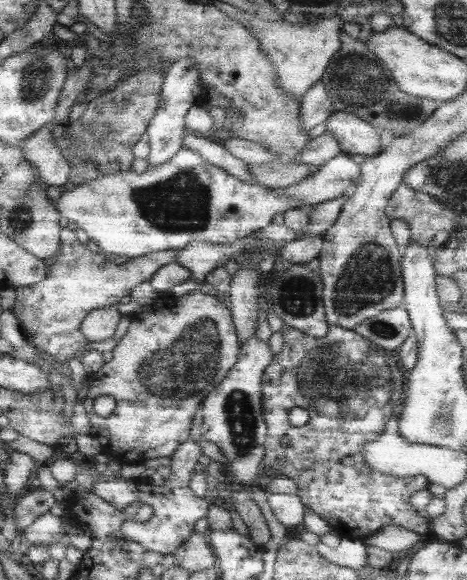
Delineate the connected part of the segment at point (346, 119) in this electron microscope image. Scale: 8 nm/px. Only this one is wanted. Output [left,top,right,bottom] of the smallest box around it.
[326,111,384,155]

